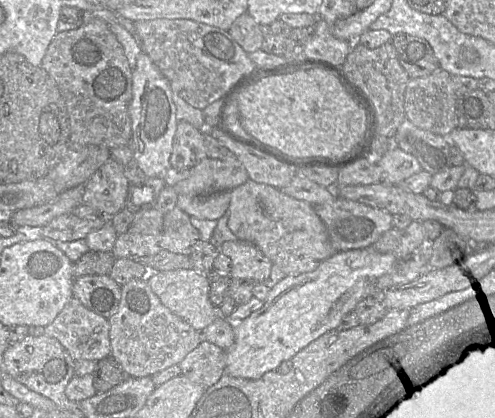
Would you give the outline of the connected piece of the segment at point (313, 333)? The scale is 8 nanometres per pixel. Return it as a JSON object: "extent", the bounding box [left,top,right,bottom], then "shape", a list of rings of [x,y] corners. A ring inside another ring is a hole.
{"extent":[225,247,400,379],"shape":[[[372,247],[336,252],[313,271],[285,276],[269,289],[264,305],[247,318],[232,325],[234,344],[225,351],[225,373],[239,378],[258,379],[292,357],[324,333],[338,327],[341,319],[352,312],[363,299],[376,295],[376,281],[400,263],[391,253],[380,253]]]}

